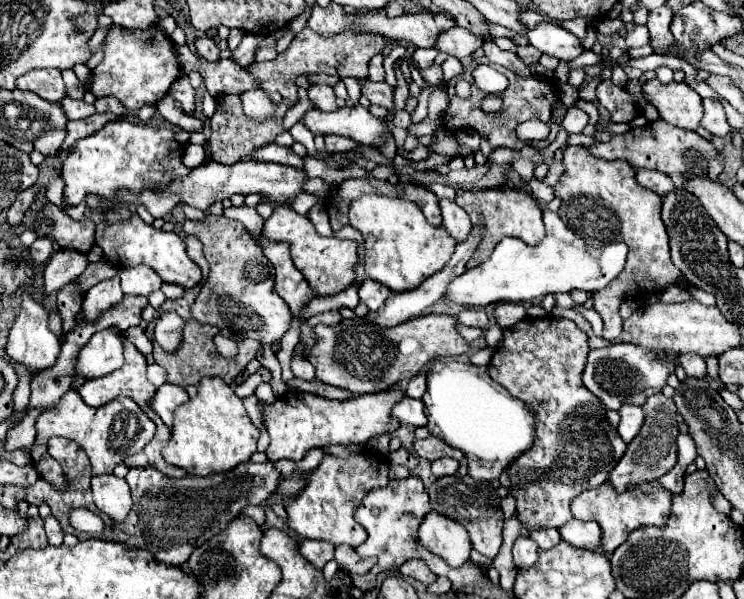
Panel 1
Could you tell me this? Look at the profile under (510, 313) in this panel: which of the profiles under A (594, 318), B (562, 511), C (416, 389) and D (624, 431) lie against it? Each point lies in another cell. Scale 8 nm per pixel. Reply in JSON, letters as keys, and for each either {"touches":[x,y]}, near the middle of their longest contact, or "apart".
{"A":"apart","B":{"touches":[515,323]},"C":"apart","D":"apart"}

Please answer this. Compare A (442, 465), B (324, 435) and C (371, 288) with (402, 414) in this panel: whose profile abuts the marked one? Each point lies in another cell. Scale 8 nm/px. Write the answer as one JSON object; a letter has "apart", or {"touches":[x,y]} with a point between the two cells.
{"A":"apart","B":{"touches":[392,408]},"C":"apart"}

